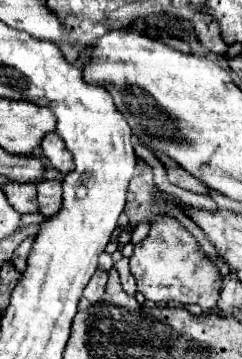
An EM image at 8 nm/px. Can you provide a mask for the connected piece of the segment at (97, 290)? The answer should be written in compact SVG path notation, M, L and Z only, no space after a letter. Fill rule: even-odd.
M98 268L96 274L92 276L92 280L88 282L88 286L86 286L84 292L82 292L82 298L80 298L78 309L86 310L86 308L90 308L96 300L102 298L104 288L106 288L106 280L108 280L108 272L102 270L102 268Z

